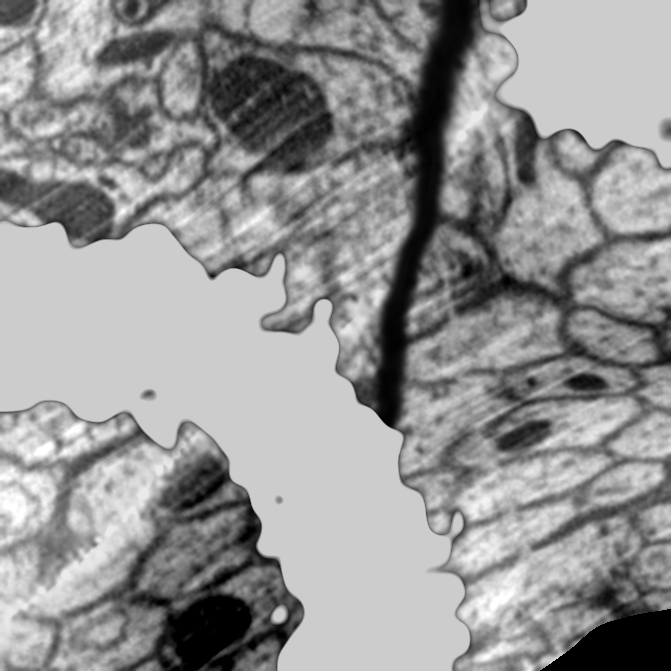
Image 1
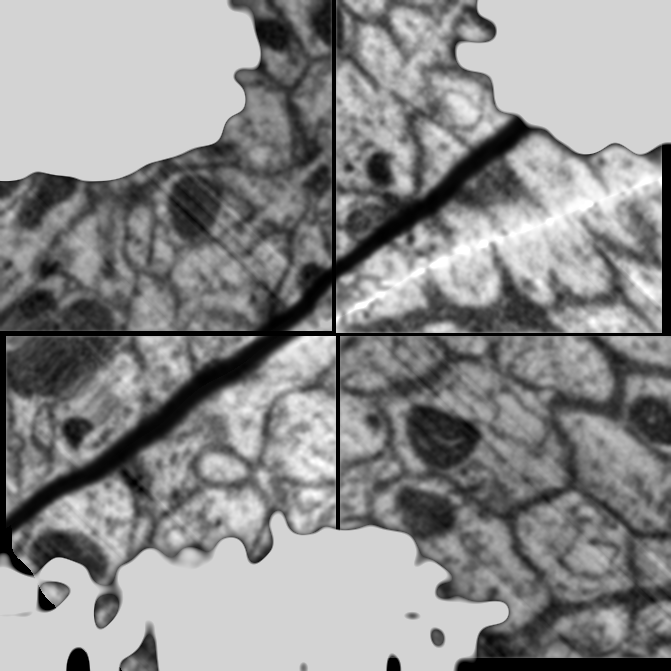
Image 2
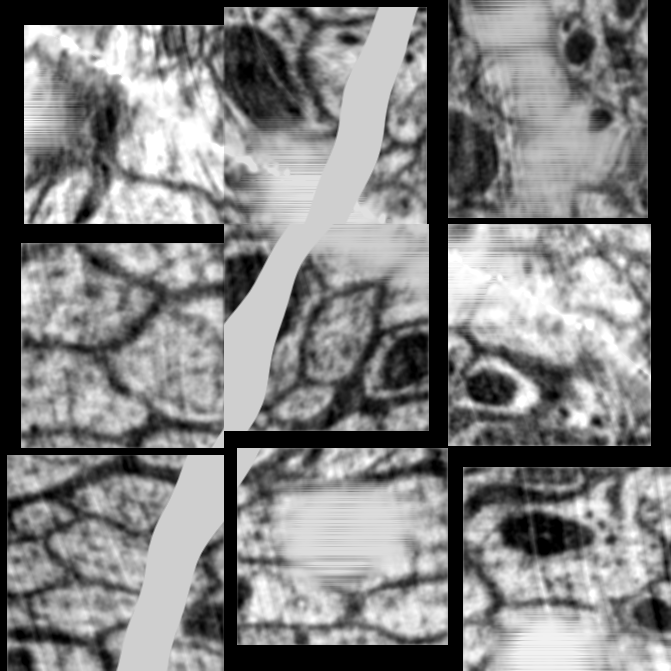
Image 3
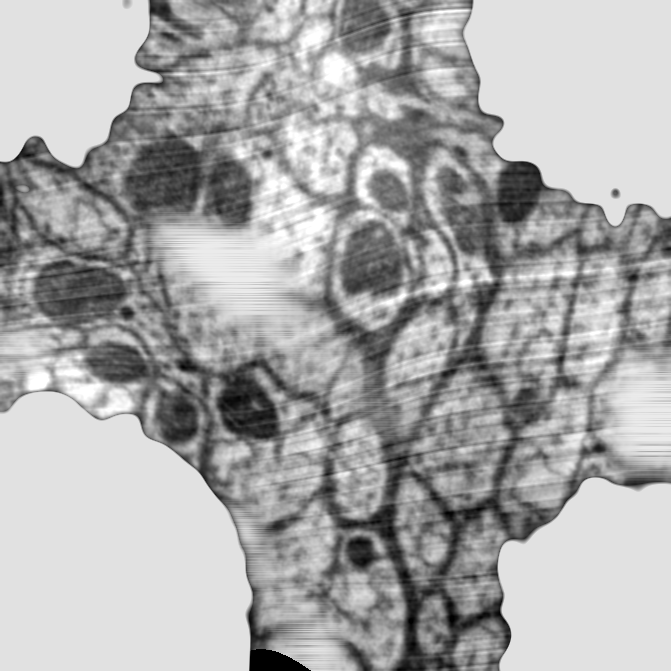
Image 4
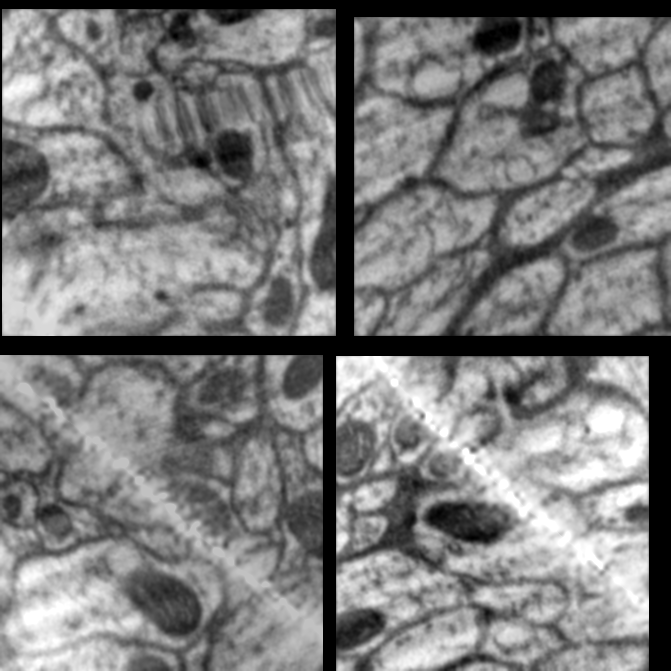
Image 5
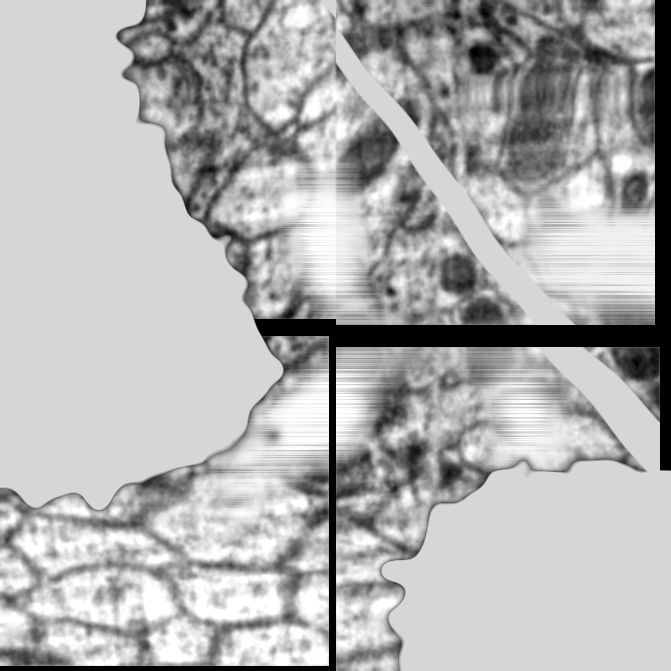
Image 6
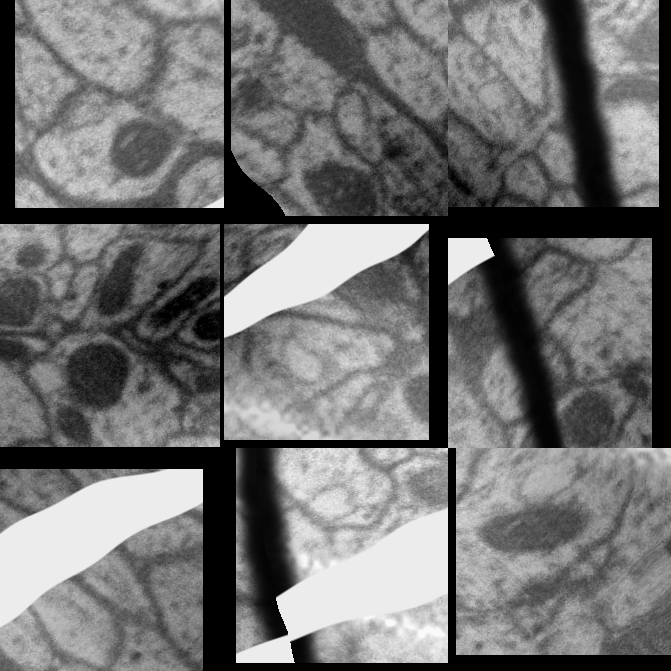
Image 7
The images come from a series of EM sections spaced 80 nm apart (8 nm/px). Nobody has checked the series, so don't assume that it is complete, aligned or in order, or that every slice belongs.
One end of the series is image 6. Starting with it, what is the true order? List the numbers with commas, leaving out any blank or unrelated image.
6, 7, 2, 4, 3, 5, 1

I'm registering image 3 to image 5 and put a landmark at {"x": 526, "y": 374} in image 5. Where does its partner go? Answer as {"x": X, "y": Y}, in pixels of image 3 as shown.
{"x": 640, "y": 410}

